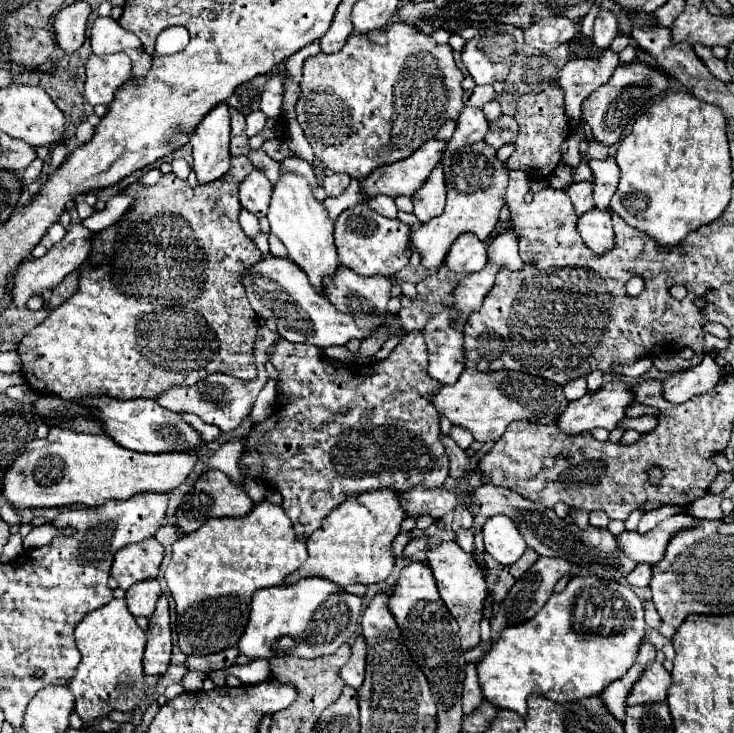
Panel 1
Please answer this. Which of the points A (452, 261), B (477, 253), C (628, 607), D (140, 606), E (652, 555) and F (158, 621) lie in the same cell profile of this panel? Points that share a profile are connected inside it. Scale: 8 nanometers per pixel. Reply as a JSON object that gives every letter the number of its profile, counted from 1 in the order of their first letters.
{"A":1,"B":1,"C":2,"D":3,"E":4,"F":5}

